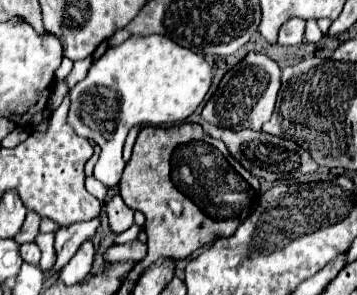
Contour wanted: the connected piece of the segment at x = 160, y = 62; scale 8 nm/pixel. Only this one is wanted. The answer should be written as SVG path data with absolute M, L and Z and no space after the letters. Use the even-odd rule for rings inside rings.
M135 36L109 48L91 64L87 78L71 90L69 124L79 136L101 146L101 156L93 168L93 176L107 188L115 188L125 168L121 152L131 126L171 124L189 118L203 102L211 80L211 66L203 56L181 48L165 36Z

